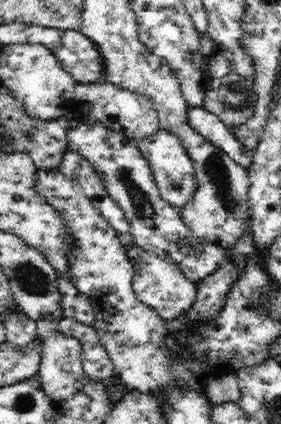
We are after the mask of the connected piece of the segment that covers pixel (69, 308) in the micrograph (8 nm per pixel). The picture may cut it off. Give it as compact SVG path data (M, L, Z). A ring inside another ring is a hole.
M58 275L58 288L62 291L62 305L66 317L76 319L81 327L90 329L96 318L90 297L79 292L72 282L60 275Z

